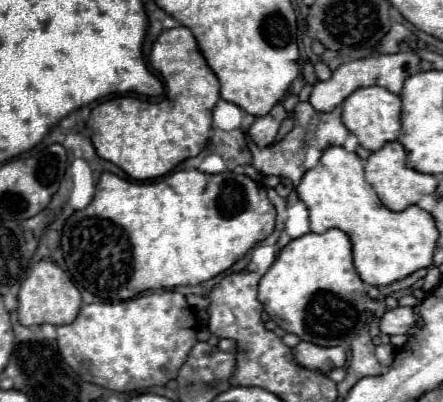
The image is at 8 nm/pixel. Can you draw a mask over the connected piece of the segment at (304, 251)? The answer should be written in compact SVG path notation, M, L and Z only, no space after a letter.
M331 228L323 234L305 234L301 238L291 240L277 256L273 266L265 272L259 282L259 302L271 320L281 326L285 332L299 336L305 342L317 346L345 346L353 340L367 324L369 314L365 310L365 302L369 300L365 292L365 284L355 272L353 256L351 256L351 240L343 230Z

